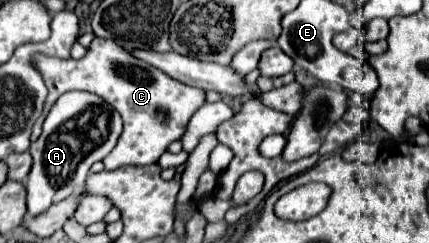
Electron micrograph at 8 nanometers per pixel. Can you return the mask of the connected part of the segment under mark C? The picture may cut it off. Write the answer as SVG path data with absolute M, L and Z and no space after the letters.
M94 38L92 44L88 46L84 58L80 58L80 60L72 60L72 58L36 60L36 66L40 68L50 92L44 102L42 116L32 126L32 140L38 140L44 116L50 112L52 104L64 92L70 92L70 90L92 92L92 94L100 96L102 100L106 100L110 106L114 106L116 112L124 120L124 130L120 134L118 144L104 158L106 170L116 170L122 166L156 164L158 158L166 152L168 144L172 144L174 140L180 140L184 136L192 114L206 102L204 90L186 86L186 84L166 76L158 68L152 68L150 64L136 60L124 48L120 48L112 40L104 40L104 38Z

